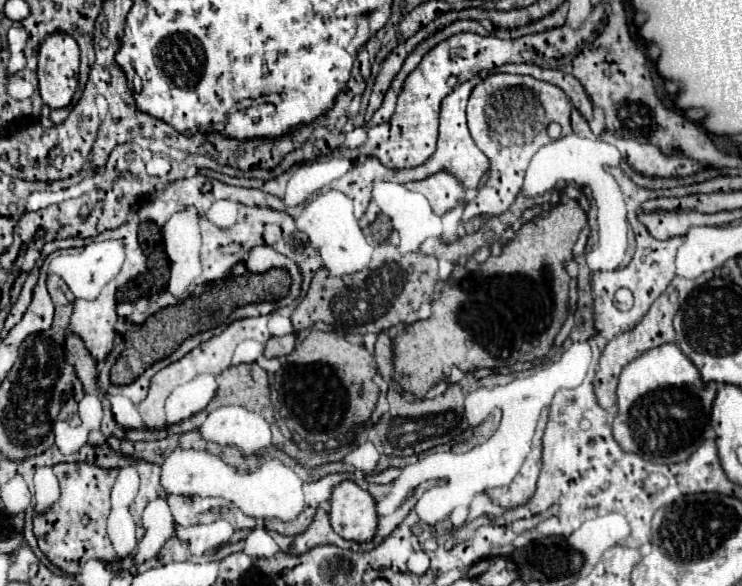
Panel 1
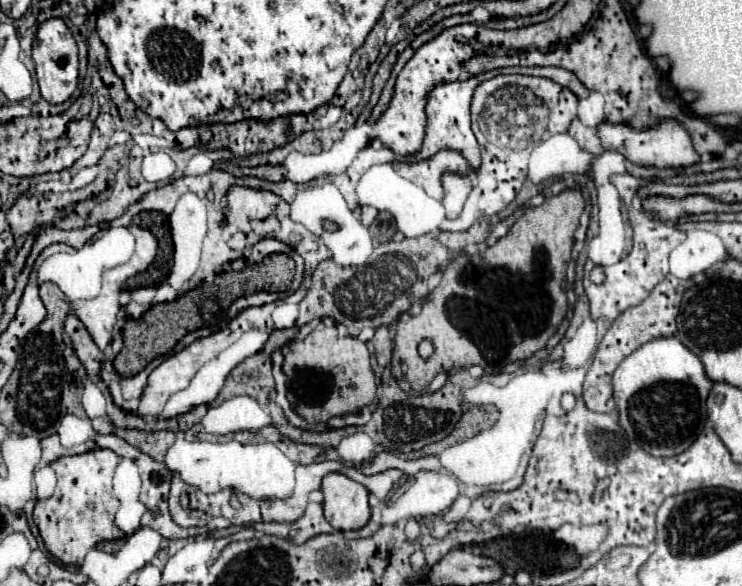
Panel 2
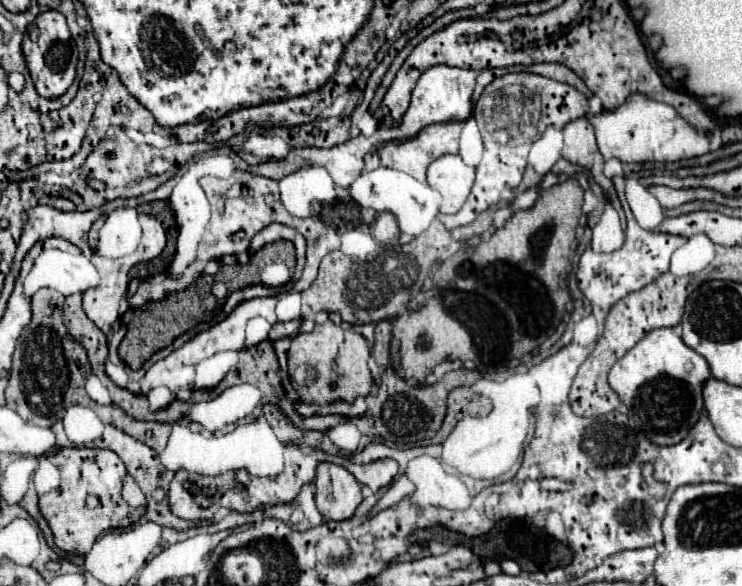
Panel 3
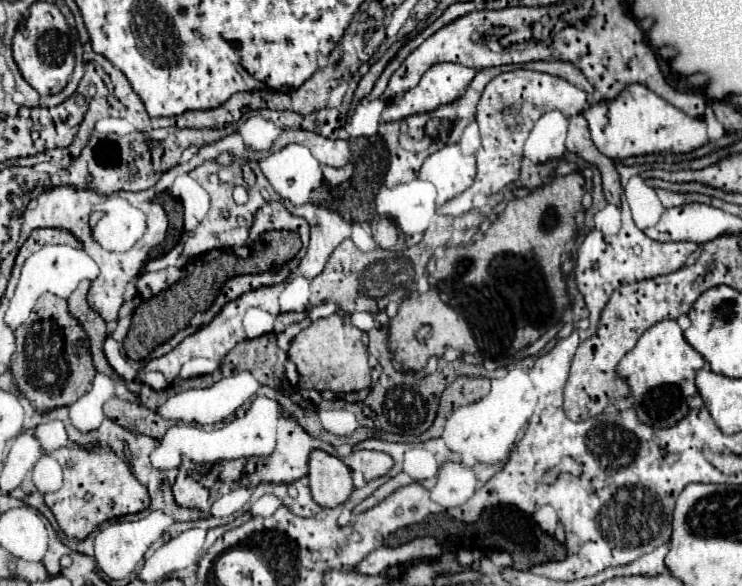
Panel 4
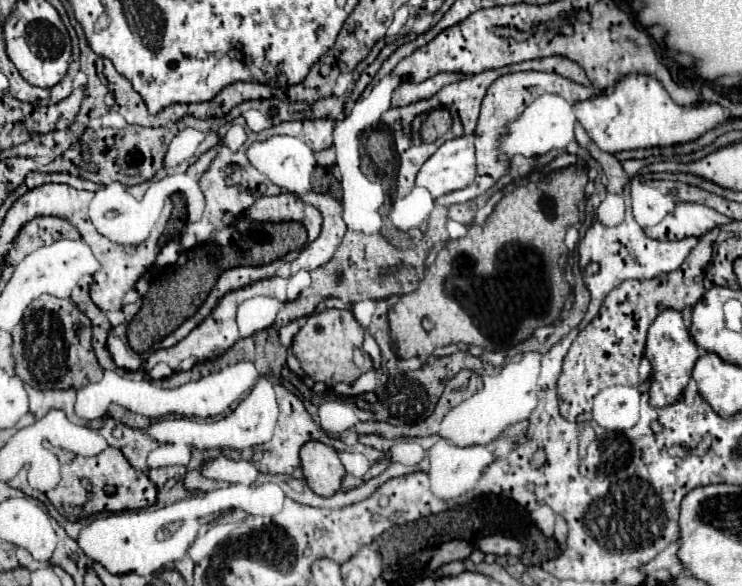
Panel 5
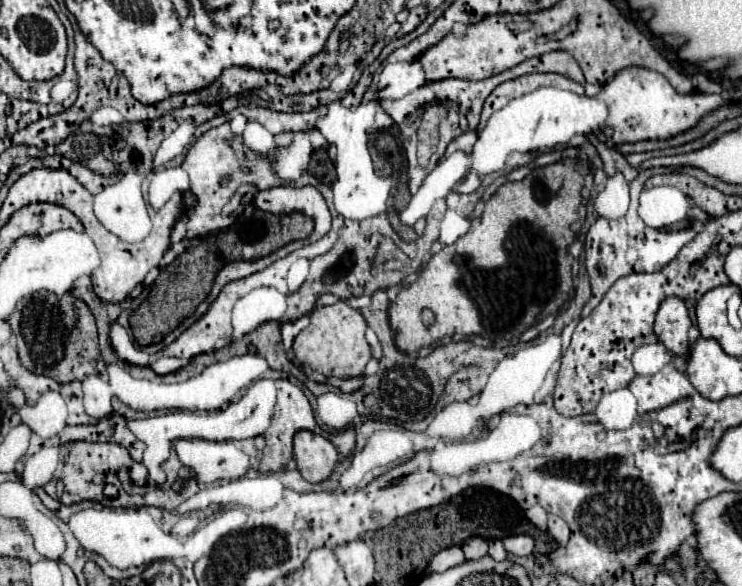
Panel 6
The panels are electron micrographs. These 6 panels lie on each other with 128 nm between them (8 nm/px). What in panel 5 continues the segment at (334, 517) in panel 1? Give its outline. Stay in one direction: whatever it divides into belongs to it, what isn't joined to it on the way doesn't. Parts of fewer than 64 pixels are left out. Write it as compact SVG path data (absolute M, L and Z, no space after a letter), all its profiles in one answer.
M306 442L300 450L302 472L308 488L318 496L334 496L340 490L346 470L338 458L338 452L322 442Z

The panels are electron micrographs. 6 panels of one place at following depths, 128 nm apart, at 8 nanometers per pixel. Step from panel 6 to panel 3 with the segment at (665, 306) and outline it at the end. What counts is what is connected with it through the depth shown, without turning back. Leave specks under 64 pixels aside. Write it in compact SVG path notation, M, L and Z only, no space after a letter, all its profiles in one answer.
M656 328L620 358L608 382L628 408L628 426L644 434L652 444L678 444L688 436L704 408L702 386L710 378L708 362L688 348L674 328Z

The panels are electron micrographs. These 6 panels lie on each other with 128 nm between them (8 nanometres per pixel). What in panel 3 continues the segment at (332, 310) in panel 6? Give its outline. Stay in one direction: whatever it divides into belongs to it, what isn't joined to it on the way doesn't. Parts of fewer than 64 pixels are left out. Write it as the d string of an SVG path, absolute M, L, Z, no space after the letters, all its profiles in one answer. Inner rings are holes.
M332 320L316 324L312 332L292 338L288 348L288 374L300 400L306 404L332 404L336 400L354 402L358 396L372 392L372 376L368 370L368 342L352 326L338 326ZM312 366L312 368L304 368Z

